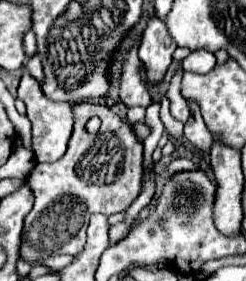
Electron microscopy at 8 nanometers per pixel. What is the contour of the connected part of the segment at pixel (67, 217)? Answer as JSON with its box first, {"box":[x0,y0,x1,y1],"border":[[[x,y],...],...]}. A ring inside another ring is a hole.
{"box":[21,102,143,262],"border":[[[79,102],[73,104],[73,112],[79,112],[79,118],[75,118],[73,134],[67,146],[67,152],[63,158],[51,164],[35,164],[31,170],[27,182],[35,194],[35,206],[25,218],[25,228],[21,236],[21,258],[29,262],[37,262],[37,258],[45,258],[51,254],[75,254],[81,252],[85,246],[85,230],[89,224],[89,216],[99,212],[105,216],[125,212],[131,202],[139,196],[141,190],[141,158],[143,158],[143,146],[139,138],[135,136],[131,124],[121,120],[109,106],[95,104],[95,102]],[[91,116],[101,116],[101,128],[97,134],[89,134],[83,130],[83,124]]]}

